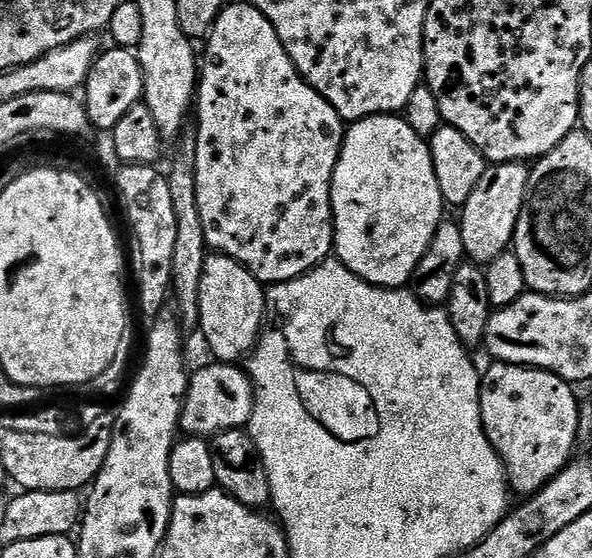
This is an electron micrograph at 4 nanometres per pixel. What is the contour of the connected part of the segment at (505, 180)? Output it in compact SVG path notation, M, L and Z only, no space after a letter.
M526 163L491 164L485 170L477 190L469 194L469 202L461 206L463 220L458 221L461 238L465 242L466 259L486 266L497 254L508 251L515 238L515 227L525 202L529 168Z

